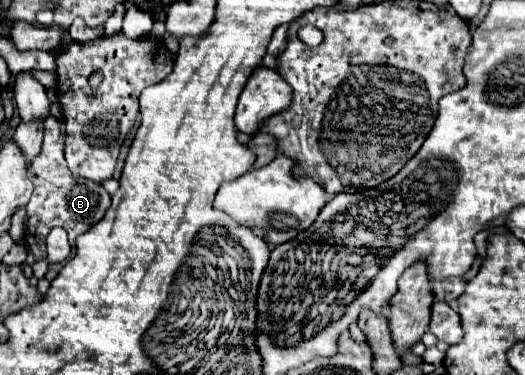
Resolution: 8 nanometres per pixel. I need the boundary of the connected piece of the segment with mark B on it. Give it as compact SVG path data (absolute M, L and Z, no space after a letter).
M49 116L49 120L45 120L45 138L43 138L43 148L41 152L31 160L29 166L29 178L35 186L31 200L27 202L27 234L25 234L25 244L27 250L33 254L35 260L45 258L45 238L51 232L51 228L61 226L71 240L73 252L75 252L75 238L83 232L87 232L93 224L97 224L107 208L111 206L111 196L107 194L107 190L91 180L81 180L75 178L69 168L67 162L63 158L63 130L61 130L61 122L55 116Z

